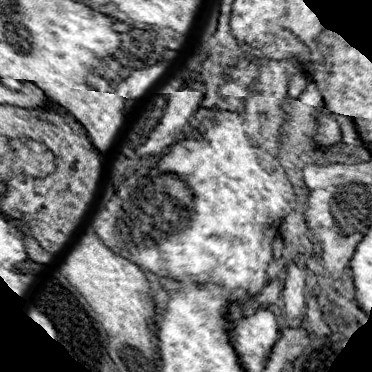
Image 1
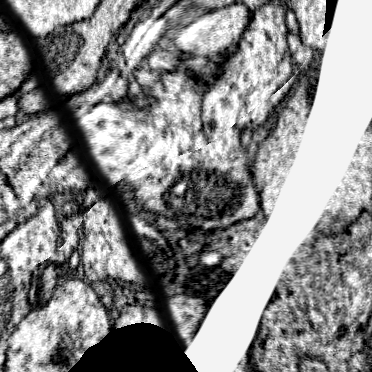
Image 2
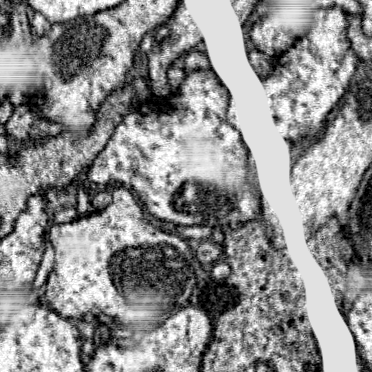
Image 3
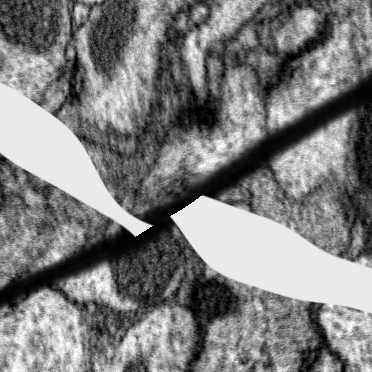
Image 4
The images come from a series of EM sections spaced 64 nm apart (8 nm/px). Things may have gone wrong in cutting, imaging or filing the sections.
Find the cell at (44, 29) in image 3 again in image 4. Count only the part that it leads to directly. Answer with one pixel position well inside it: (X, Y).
(81, 14)

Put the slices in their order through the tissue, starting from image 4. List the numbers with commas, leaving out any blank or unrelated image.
4, 3, 2, 1

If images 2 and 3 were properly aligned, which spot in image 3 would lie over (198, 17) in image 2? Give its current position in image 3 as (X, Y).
(259, 16)

